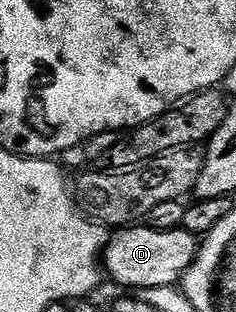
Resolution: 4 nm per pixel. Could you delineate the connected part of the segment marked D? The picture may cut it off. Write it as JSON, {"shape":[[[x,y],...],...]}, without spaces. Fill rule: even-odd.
{"shape":[[[125,227],[114,233],[117,234],[110,241],[108,238],[103,249],[103,269],[108,280],[110,277],[111,280],[118,281],[121,285],[126,285],[129,288],[126,290],[129,291],[163,289],[176,286],[181,278],[184,277],[187,267],[191,267],[199,244],[198,238],[194,234],[188,233],[186,229],[182,228],[172,229],[171,231],[155,231],[144,227]]]}

